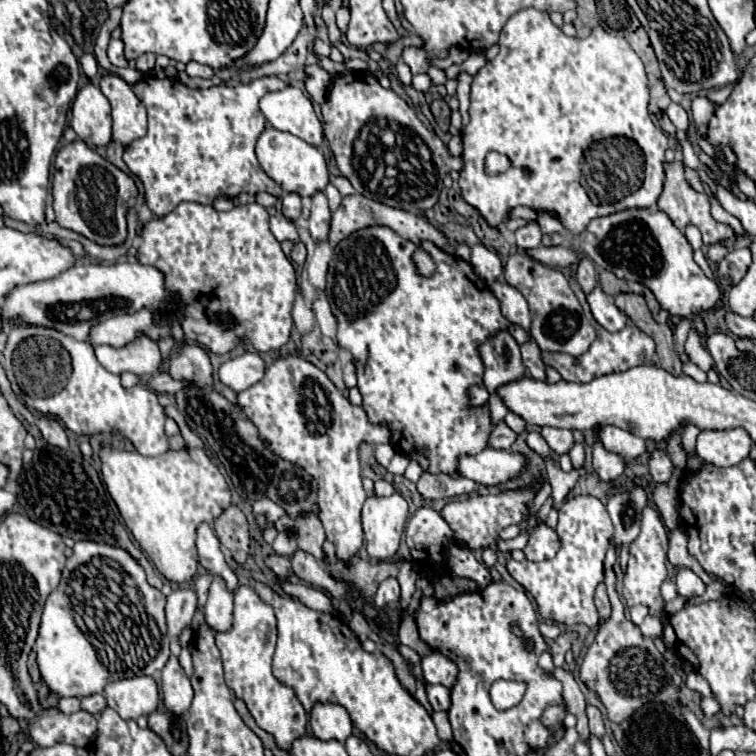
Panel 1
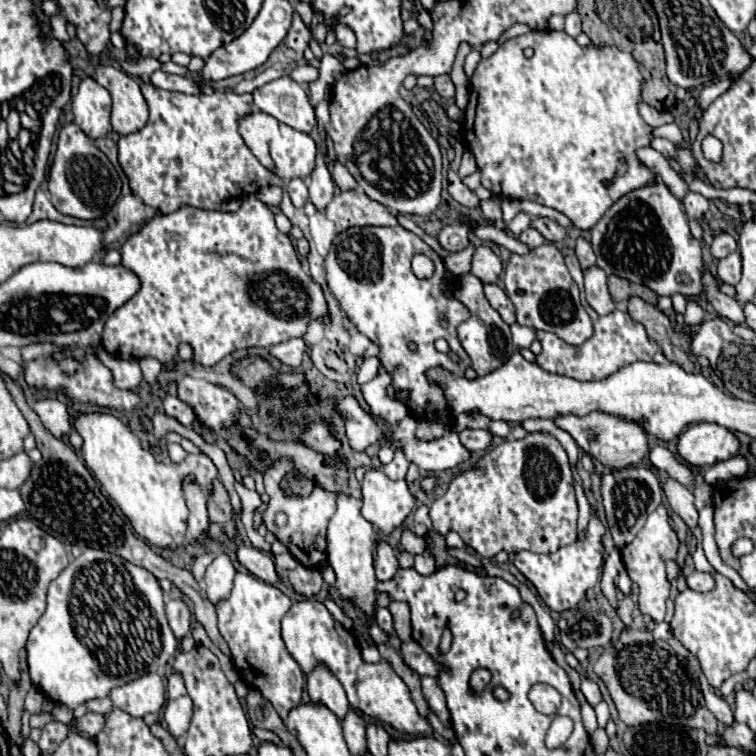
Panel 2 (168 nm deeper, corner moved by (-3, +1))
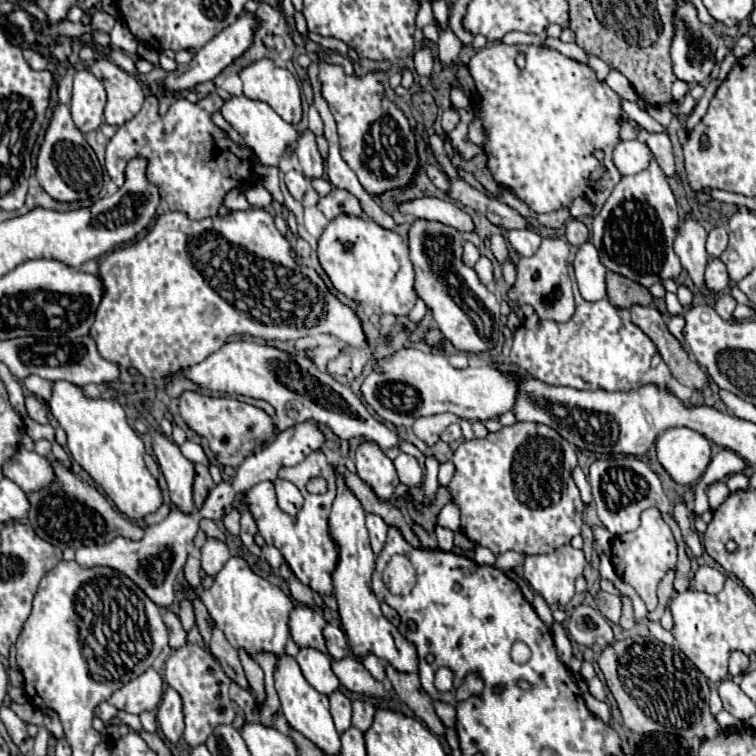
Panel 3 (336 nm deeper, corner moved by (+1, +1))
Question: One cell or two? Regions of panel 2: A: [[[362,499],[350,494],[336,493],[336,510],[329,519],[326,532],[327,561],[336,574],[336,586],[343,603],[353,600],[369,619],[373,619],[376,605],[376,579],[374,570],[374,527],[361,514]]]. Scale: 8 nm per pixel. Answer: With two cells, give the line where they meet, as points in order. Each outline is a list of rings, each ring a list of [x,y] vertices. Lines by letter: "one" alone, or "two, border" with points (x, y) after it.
A: one

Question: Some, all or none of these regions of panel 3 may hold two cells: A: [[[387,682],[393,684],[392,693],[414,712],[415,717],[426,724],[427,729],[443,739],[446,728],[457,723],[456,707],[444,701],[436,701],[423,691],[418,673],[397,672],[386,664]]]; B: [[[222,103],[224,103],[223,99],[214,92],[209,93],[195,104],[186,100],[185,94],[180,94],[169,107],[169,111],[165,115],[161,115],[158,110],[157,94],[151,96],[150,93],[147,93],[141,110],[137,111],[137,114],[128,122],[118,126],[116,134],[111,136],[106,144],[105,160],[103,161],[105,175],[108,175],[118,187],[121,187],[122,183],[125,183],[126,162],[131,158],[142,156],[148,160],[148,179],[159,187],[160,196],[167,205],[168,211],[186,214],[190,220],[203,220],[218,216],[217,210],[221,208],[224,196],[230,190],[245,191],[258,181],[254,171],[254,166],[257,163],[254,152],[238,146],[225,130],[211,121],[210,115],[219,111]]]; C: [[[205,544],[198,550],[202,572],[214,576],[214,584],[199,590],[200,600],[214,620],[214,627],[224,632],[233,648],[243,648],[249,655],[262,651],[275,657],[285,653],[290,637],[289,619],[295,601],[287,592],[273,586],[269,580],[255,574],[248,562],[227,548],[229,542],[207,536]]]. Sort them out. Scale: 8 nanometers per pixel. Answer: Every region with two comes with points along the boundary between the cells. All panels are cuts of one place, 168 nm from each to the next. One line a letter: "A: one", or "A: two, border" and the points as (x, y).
A: two, border (435, 700), (433, 702), (434, 712), (446, 727)
B: one
C: two, border (233, 553), (216, 572), (214, 577)

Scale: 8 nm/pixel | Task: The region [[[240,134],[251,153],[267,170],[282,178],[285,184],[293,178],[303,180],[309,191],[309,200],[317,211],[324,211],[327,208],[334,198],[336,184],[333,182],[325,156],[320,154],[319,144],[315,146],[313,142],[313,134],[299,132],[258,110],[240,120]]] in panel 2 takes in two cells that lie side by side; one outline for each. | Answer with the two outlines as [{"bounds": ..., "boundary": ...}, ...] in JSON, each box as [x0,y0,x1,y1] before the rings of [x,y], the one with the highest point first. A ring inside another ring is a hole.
[{"bounds":[240,110,320,184],"boundary":[[[258,110],[254,111],[254,114],[249,114],[249,117],[240,120],[240,134],[251,153],[259,160],[259,163],[276,174],[278,178],[282,178],[285,184],[293,178],[305,181],[315,170],[320,146],[319,144],[315,146],[313,134],[299,132],[287,126],[287,124],[279,122],[273,116]]]},{"bounds":[304,153,336,211],"boundary":[[[319,153],[315,170],[304,182],[306,182],[309,191],[310,202],[314,204],[317,211],[324,211],[334,198],[336,186],[332,179],[332,173],[328,169],[325,156]]]}]

